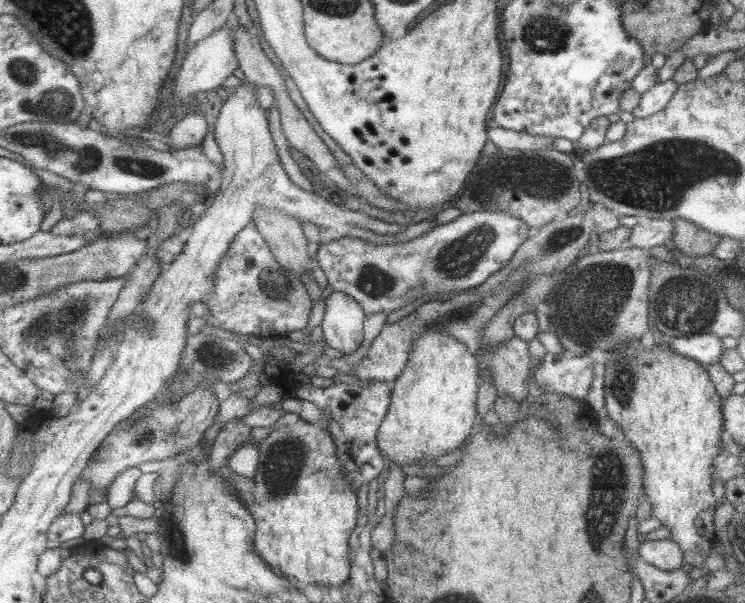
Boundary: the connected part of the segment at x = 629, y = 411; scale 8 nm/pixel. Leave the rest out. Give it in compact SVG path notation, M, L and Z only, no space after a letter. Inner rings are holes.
M621 341L616 346L612 346L609 350L613 354L613 360L607 361L603 366L604 372L604 408L606 415L619 427L619 436L627 444L631 445L638 452L638 460L640 460L642 468L642 493L646 496L646 500L651 505L651 514L655 517L661 526L665 526L669 530L669 538L679 545L683 562L693 566L693 573L704 577L706 575L704 562L707 555L710 553L710 544L715 540L714 526L712 520L714 508L718 506L717 499L711 492L712 479L714 474L712 462L719 452L720 434L723 431L722 416L720 406L721 398L715 392L713 383L709 380L709 375L705 371L704 366L699 365L695 361L685 359L675 353L671 353L668 347L662 343L652 348L642 347L638 341Z

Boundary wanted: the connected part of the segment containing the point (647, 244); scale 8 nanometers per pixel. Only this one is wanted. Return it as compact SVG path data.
M648 219L643 224L635 224L630 228L623 247L636 246L649 250L652 246L663 245L671 233L672 226L669 220Z

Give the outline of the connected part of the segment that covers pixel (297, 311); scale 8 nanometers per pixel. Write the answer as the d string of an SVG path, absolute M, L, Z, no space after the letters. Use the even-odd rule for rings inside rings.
M254 221L240 230L225 253L224 260L216 270L216 285L205 304L210 312L209 316L203 319L206 319L213 329L229 330L237 335L253 335L264 339L287 338L291 332L307 328L313 312L313 298L307 292L307 286L301 282L295 271L290 271L277 260Z

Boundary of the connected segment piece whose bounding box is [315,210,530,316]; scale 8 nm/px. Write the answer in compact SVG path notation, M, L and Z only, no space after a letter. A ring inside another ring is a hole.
M469 212L461 213L455 219L439 225L423 236L395 244L377 244L361 238L340 237L322 244L315 255L318 264L325 272L333 292L347 293L361 304L366 315L393 314L423 296L465 291L480 285L497 269L505 265L517 250L522 240L527 238L528 226L506 212Z

